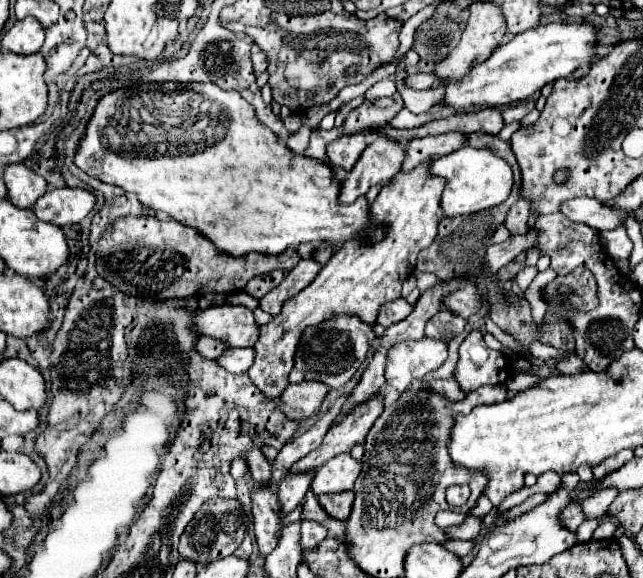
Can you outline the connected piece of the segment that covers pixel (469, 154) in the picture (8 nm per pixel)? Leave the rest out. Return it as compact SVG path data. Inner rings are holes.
M469 145L453 151L453 155L435 159L435 163L431 165L431 171L433 171L433 175L441 175L447 179L447 187L445 187L443 199L441 199L445 217L471 215L477 211L491 209L499 203L503 203L515 185L513 169L505 159L495 155L491 149L475 149Z

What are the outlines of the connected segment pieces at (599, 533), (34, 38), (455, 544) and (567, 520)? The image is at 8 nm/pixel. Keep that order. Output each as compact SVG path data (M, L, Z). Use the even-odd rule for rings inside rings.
M605 519L605 521L601 521L601 525L597 527L597 531L593 533L593 539L611 539L611 537L615 535L615 529L617 529L617 525L615 525L613 521Z
M25 17L7 31L7 35L1 41L1 47L3 51L13 51L17 55L31 55L37 53L43 43L45 43L43 25L33 17Z
M455 539L455 541L451 541L451 543L445 543L445 547L447 549L451 549L455 555L459 555L459 557L465 557L465 555L469 555L471 551L473 551L473 547L477 545L477 541L475 539L469 539L469 541L461 541L461 539Z
M571 503L571 505L563 511L561 521L565 523L565 527L569 527L571 531L575 531L575 529L585 521L585 513L583 513L581 503Z

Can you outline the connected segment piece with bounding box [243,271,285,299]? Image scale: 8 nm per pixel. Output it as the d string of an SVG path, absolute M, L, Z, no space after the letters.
M273 271L273 273L265 273L265 275L259 275L257 279L251 279L251 283L243 289L247 295L255 297L255 299L261 299L265 293L269 293L275 285L281 283L281 279L285 277L283 271Z

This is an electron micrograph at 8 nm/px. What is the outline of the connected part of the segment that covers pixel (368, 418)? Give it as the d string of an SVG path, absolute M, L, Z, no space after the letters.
M375 393L367 403L359 403L359 407L353 407L339 423L335 423L327 431L321 447L311 451L307 457L299 459L289 473L313 471L325 461L333 459L335 455L349 451L355 443L363 443L369 427L383 411L383 399L385 399L383 393Z

